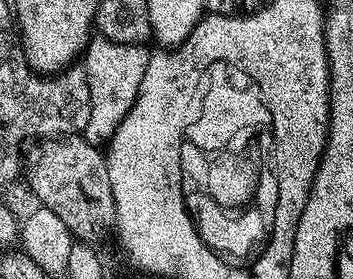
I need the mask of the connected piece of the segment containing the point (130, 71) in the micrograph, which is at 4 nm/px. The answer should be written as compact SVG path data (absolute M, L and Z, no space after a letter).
M113 41L107 44L107 61L99 61L97 65L91 65L91 61L97 63L97 59L91 59L91 56L84 52L81 57L83 70L87 72L87 82L89 83L89 103L91 104L91 114L89 123L85 130L85 139L88 143L95 146L102 146L111 140L111 137L117 131L121 119L129 111L129 103L134 103L133 95L141 87L141 78L145 75L145 67L149 67L149 59L152 50L146 44L130 45L129 43L115 43Z

